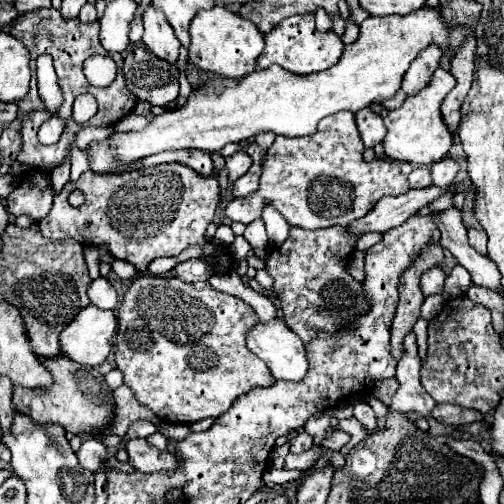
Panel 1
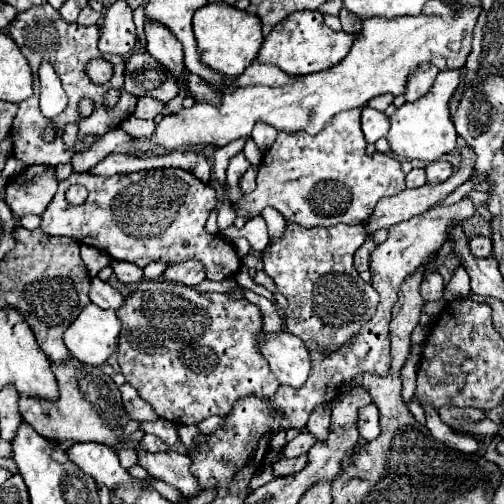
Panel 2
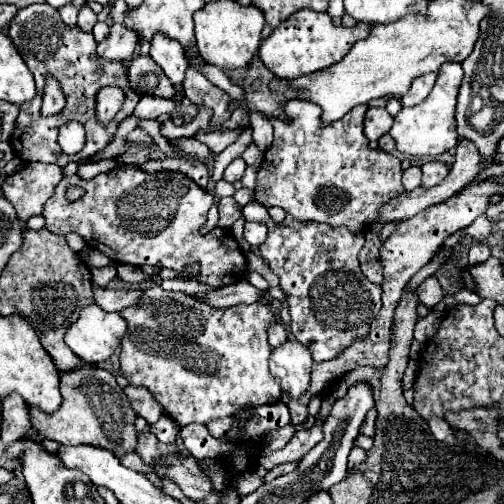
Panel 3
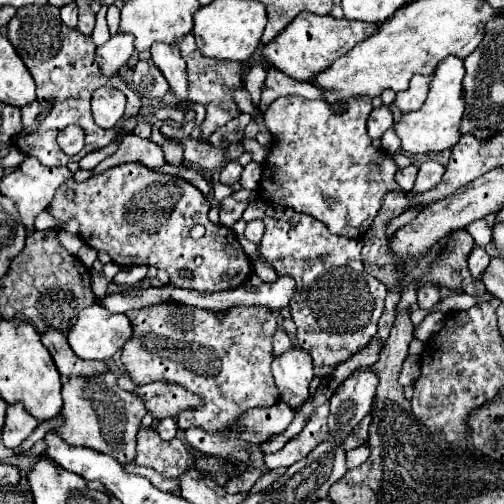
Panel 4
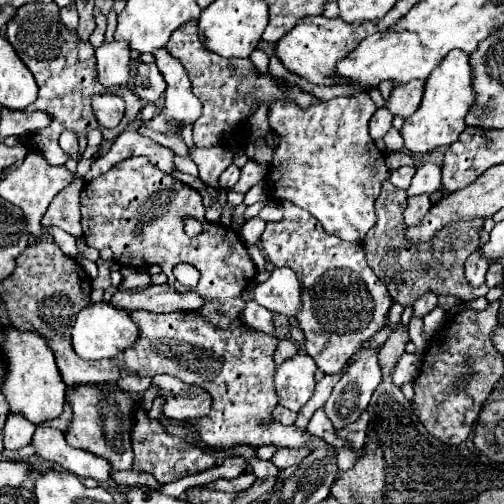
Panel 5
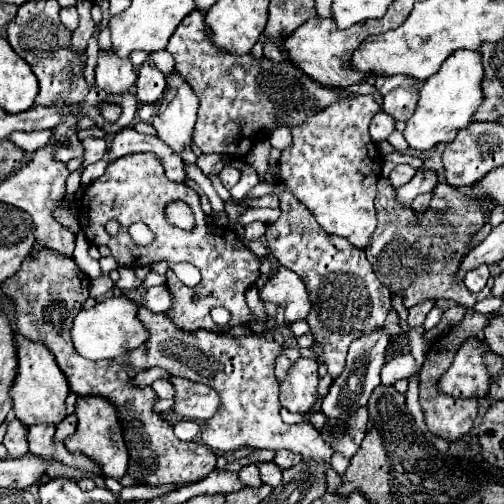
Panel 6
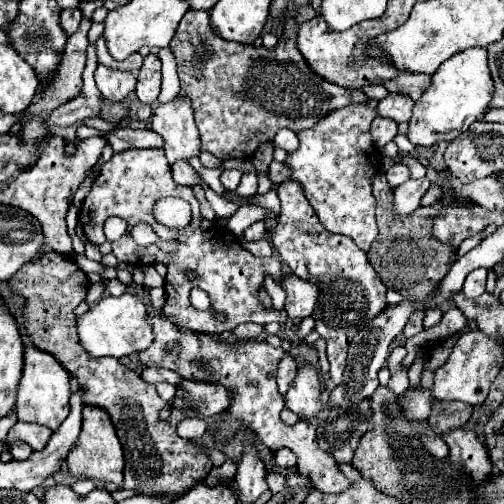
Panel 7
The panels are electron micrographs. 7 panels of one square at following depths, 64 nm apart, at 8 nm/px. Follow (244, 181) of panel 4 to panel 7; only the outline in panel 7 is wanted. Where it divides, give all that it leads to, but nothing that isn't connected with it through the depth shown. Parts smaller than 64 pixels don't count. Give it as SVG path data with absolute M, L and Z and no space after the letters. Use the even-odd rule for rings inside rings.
M254 172L242 174L242 180L240 180L236 192L240 192L242 196L254 196L256 190L258 190L258 176Z

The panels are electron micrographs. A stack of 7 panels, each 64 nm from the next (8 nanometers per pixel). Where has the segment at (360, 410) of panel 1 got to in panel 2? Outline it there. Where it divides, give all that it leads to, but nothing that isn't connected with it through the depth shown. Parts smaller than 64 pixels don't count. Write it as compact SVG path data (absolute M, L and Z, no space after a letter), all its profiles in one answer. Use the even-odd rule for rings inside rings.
M368 404L364 408L364 412L368 412L368 418L366 422L360 420L360 434L366 438L366 440L374 440L378 434L380 434L380 426L378 426L378 408L374 404Z

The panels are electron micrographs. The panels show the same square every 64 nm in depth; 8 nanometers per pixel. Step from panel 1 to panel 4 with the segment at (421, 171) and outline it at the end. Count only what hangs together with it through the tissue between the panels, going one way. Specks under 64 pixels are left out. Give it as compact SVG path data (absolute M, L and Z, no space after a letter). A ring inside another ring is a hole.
M412 164L408 168L402 168L396 172L396 184L404 190L404 192L410 192L412 190L412 184L414 184L414 178L416 178L416 172L418 168Z

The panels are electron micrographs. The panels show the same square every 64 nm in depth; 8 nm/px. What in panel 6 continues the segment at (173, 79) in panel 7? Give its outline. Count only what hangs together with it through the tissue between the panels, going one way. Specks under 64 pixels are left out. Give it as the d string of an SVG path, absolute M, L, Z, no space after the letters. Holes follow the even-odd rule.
M160 50L160 52L154 52L150 54L150 58L156 62L156 66L162 70L164 76L168 76L168 72L174 70L174 58L170 52L166 50Z

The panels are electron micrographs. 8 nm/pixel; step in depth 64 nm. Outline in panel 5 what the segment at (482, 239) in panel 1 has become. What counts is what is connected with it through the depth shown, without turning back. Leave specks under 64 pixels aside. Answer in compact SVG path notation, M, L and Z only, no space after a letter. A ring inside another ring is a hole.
M476 252L466 260L466 280L470 286L478 288L486 282L486 272L488 272L488 260L480 260Z

